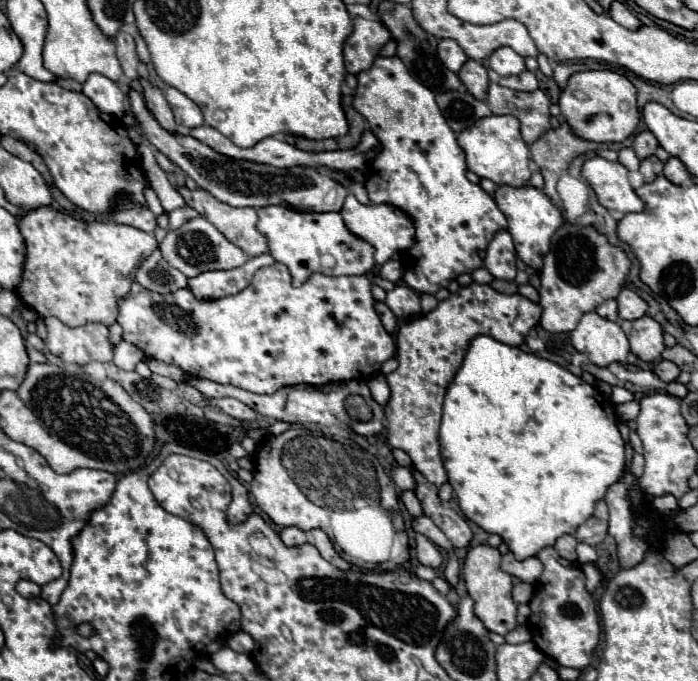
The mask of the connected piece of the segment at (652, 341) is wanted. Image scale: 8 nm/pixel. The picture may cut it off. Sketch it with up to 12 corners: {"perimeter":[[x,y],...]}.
{"perimeter":[[650,316],[618,320],[630,350],[644,362],[664,352],[662,328]]}

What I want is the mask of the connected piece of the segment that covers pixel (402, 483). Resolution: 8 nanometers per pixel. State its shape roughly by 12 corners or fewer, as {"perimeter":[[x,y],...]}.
{"perimeter":[[394,466],[390,474],[400,490],[414,490],[410,468]]}

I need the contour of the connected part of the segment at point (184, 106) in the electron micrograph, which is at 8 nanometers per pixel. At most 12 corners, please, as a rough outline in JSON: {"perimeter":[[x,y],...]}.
{"perimeter":[[176,88],[164,92],[180,126],[204,124],[200,108]]}

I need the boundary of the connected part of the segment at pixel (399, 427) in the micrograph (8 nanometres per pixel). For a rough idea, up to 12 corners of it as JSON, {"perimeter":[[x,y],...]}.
{"perimeter":[[472,282],[398,328],[388,444],[436,486],[442,400],[470,340],[542,308]]}

